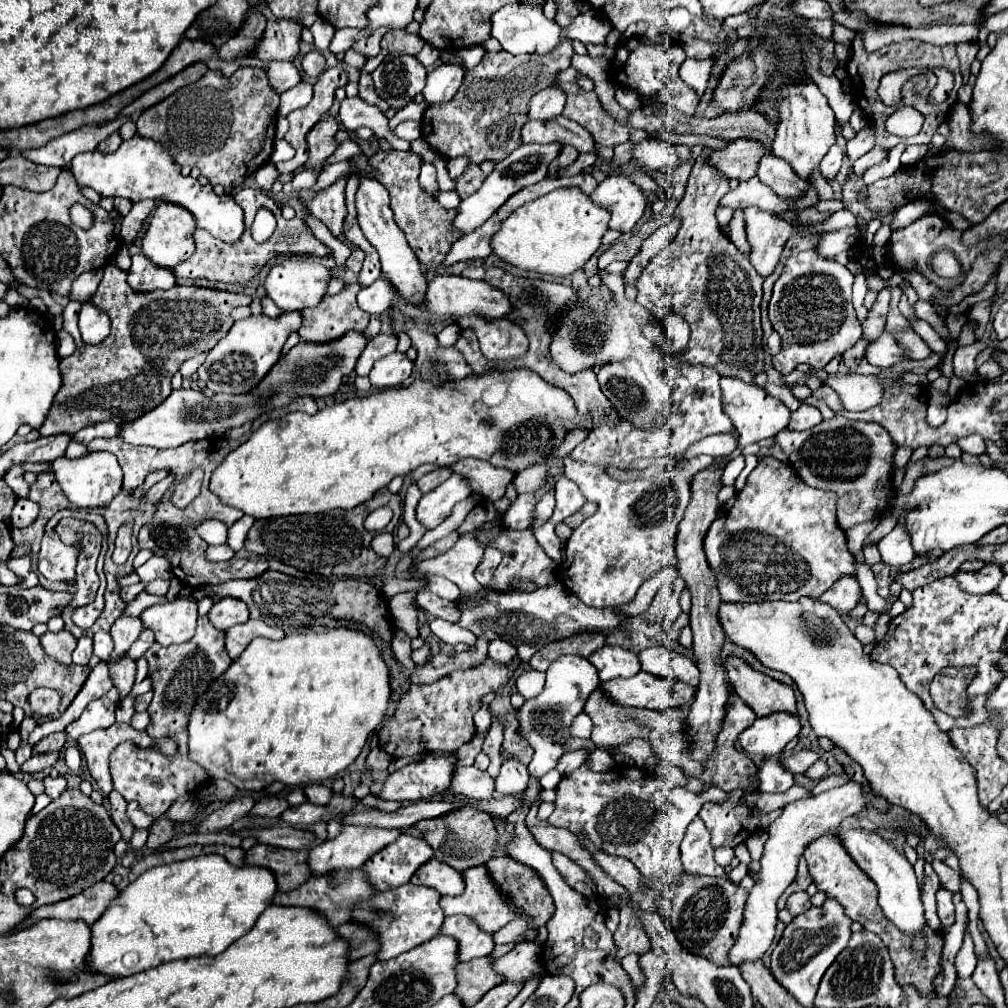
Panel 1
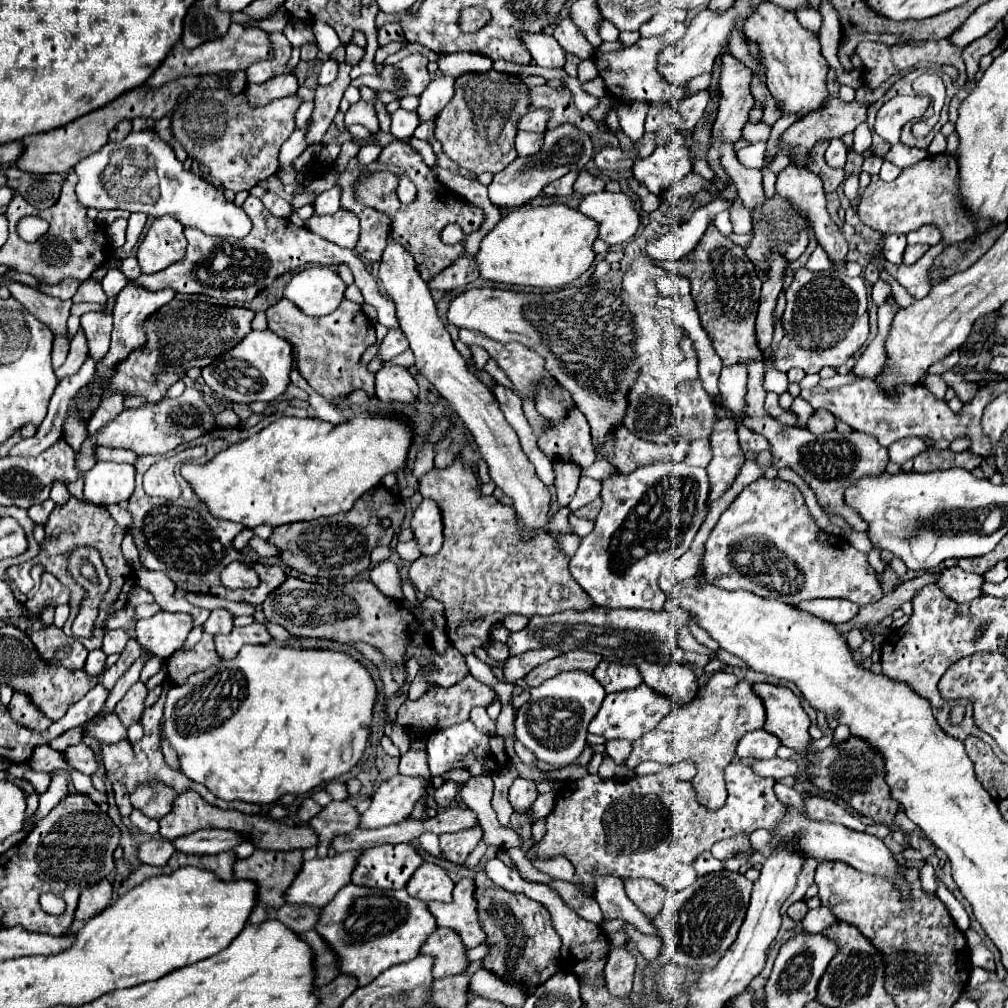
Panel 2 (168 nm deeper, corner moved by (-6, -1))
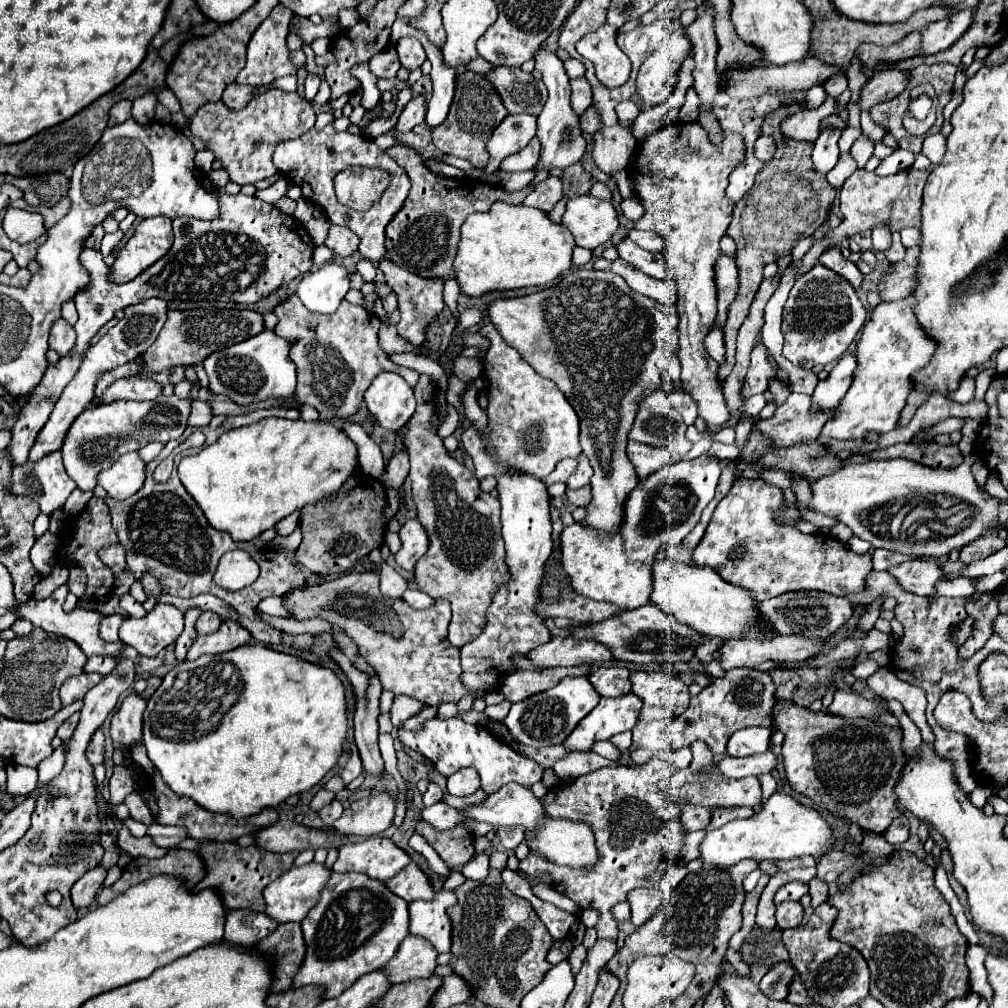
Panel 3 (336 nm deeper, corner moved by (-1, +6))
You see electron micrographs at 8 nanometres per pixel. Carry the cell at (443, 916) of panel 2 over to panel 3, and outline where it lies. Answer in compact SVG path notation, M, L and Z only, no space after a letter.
M439 891L431 903L427 901L411 901L409 915L411 927L409 933L421 935L433 943L439 953L447 953L451 949L451 917L447 909L455 905L455 891Z

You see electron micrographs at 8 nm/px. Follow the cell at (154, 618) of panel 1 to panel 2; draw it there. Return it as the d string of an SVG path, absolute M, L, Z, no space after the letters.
M156 612L152 618L136 622L134 638L142 650L166 660L184 644L190 630L192 616Z

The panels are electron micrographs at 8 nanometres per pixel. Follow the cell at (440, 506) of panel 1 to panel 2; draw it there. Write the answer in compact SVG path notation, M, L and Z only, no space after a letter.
M422 500L412 516L410 528L422 556L432 556L442 548L442 514L432 500Z

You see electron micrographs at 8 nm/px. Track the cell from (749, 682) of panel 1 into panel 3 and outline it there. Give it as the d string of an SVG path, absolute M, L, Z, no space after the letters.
M777 699L771 713L773 729L785 735L783 761L787 781L795 791L807 795L819 807L857 823L865 831L883 833L901 815L893 793L905 765L901 729L885 727L863 717L841 719L823 711L815 713L787 699Z

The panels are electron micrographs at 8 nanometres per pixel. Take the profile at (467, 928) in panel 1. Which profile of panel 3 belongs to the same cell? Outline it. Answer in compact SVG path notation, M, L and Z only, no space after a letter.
M407 935L397 949L397 955L383 967L391 983L403 983L415 977L431 977L437 967L437 951L419 939L419 935Z

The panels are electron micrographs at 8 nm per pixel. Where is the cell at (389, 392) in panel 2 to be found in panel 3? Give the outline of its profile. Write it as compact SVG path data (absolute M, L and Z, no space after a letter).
M385 371L367 389L365 405L383 429L401 429L415 413L413 387L399 373Z

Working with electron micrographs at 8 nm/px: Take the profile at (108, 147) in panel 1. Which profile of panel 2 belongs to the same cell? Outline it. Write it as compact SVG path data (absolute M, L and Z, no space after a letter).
M122 120L112 132L110 132L110 142L116 142L116 140L124 140L132 130L132 124L130 120Z

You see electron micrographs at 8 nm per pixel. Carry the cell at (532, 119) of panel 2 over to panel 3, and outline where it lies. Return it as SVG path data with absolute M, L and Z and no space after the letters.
M507 115L501 125L493 131L489 143L487 143L487 151L491 153L491 163L484 167L487 174L493 173L499 169L499 163L505 155L511 155L515 151L519 151L521 147L525 147L529 143L529 139L535 135L535 117L533 115Z

